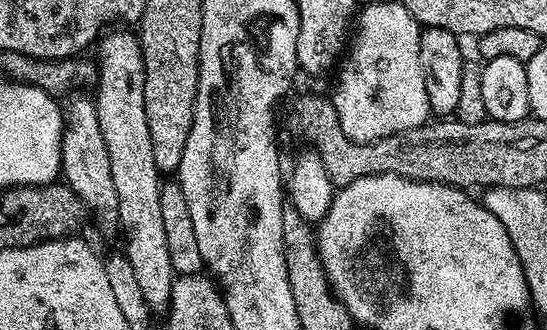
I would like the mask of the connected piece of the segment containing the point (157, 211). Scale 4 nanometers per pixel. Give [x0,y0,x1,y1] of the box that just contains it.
[93,28,177,312]

